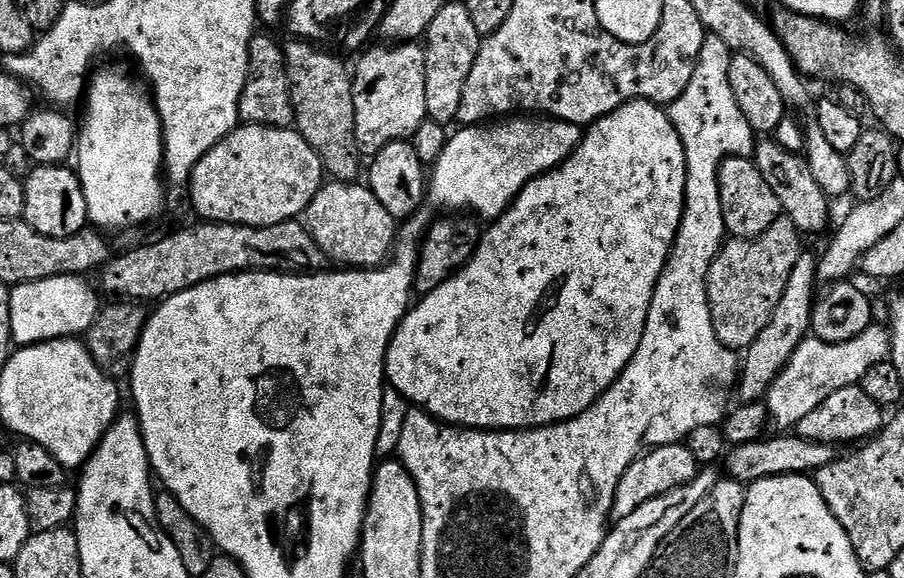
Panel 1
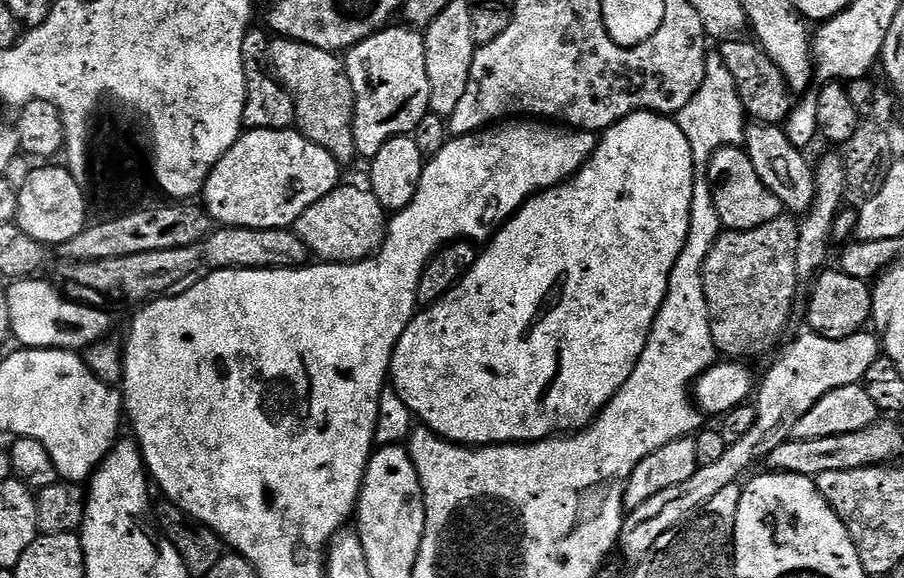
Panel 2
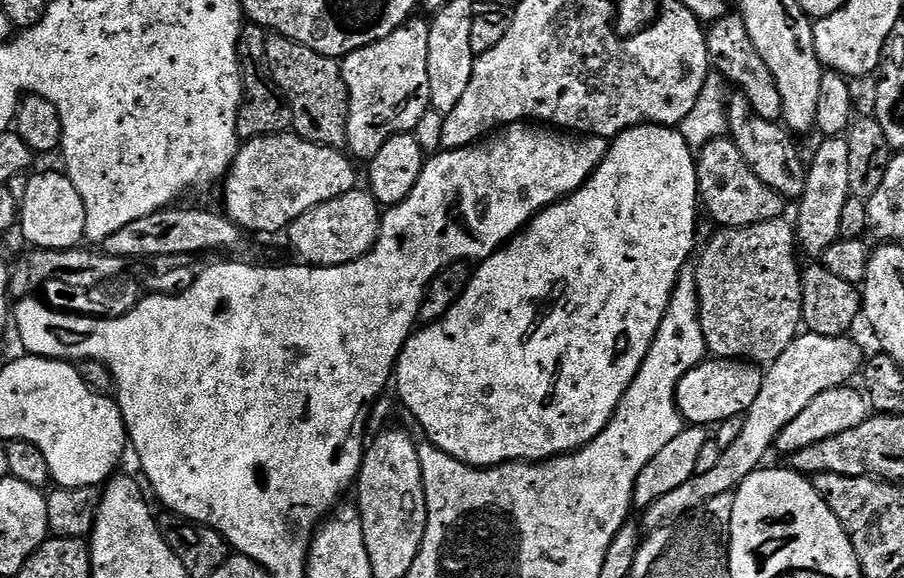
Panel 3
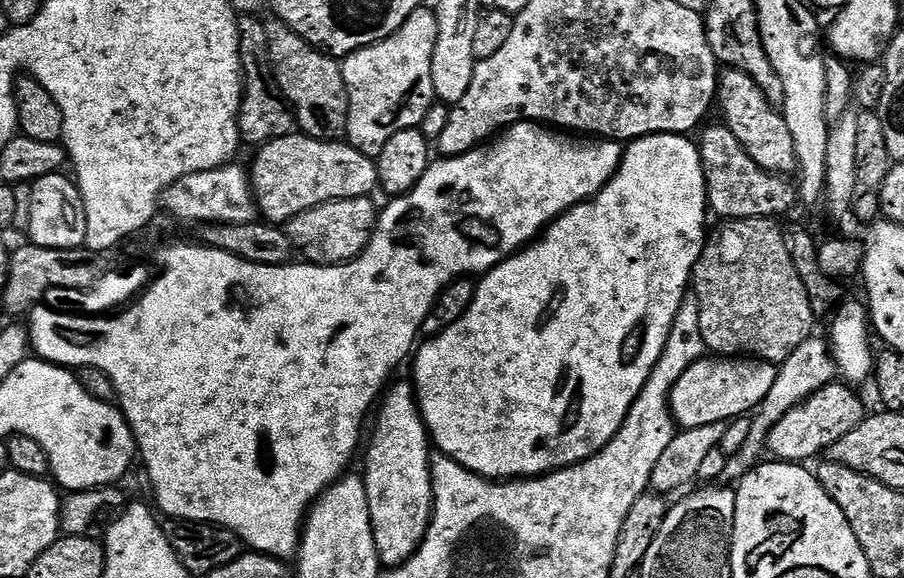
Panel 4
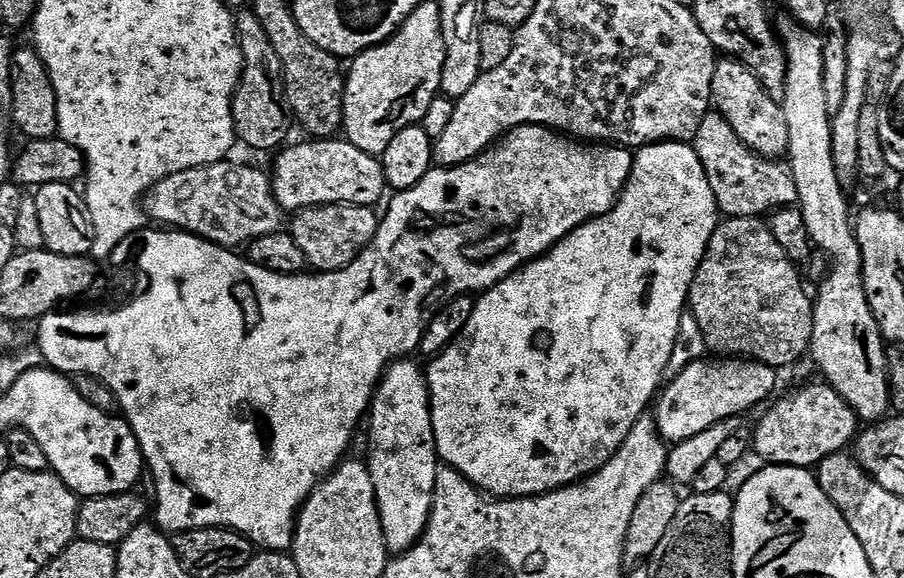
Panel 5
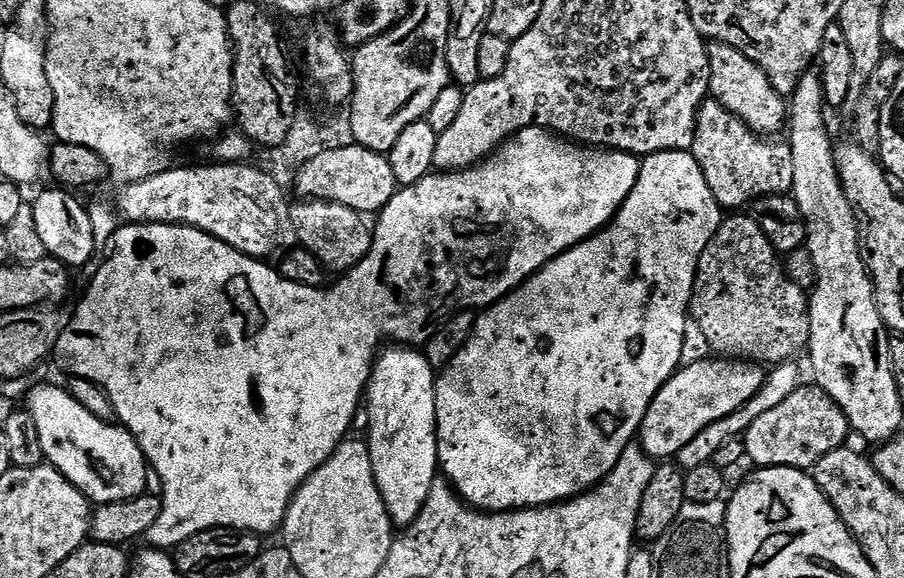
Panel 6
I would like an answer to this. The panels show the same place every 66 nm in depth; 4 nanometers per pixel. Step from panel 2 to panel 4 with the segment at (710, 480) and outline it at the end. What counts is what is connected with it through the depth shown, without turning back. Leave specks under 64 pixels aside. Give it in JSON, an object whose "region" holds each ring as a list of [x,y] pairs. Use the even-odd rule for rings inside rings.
{"region":[[[809,338],[806,342],[802,342],[802,346],[798,346],[798,350],[794,350],[794,354],[790,354],[790,358],[786,358],[783,364],[779,365],[774,387],[770,389],[770,394],[766,394],[766,398],[751,417],[750,438],[746,438],[746,446],[735,449],[735,452],[729,455],[723,475],[725,481],[743,480],[747,472],[751,472],[757,464],[761,463],[763,456],[760,455],[765,455],[768,435],[772,432],[772,427],[787,412],[794,410],[794,406],[798,406],[803,400],[810,398],[815,392],[822,390],[827,384],[837,379],[836,362],[832,359],[829,341],[816,339]]]}

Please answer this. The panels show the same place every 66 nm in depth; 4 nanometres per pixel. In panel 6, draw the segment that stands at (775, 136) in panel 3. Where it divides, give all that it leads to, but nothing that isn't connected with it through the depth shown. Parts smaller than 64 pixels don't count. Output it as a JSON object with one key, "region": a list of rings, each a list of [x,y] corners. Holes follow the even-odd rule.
{"region":[[[712,42],[707,45],[707,50],[710,66],[708,91],[711,99],[726,106],[761,136],[772,138],[780,134],[783,128],[785,131],[790,120],[789,101],[780,96],[763,70],[754,66],[754,62],[750,62],[750,58],[742,54],[742,50],[734,50],[734,46]]]}

